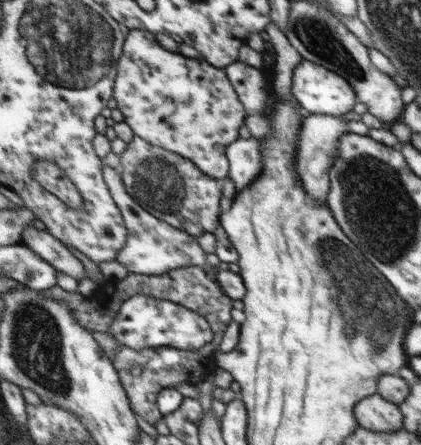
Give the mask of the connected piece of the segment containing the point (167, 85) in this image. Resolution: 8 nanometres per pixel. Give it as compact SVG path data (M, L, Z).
M129 30L125 46L117 62L114 98L118 109L135 135L152 145L162 147L191 160L203 174L222 181L229 177L225 149L239 138L239 128L247 116L243 103L221 67L211 66L204 59L195 60L181 53L166 50L147 30Z

